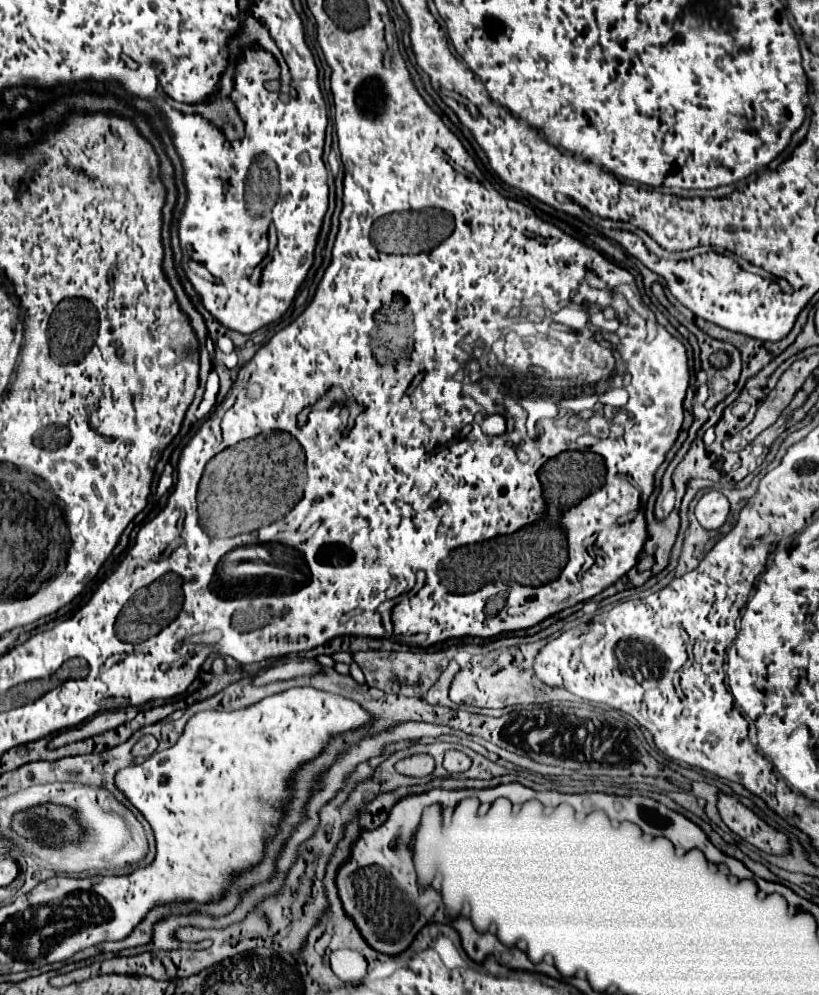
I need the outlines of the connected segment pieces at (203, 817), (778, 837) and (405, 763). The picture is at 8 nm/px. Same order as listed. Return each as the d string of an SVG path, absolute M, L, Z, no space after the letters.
M307 686L291 688L287 692L263 698L245 710L199 712L187 722L185 732L175 746L151 754L141 764L119 770L115 774L115 786L153 828L155 858L151 864L137 868L127 876L53 876L45 882L39 882L31 890L31 900L27 896L27 904L21 910L29 910L29 904L53 906L53 910L57 910L57 946L53 946L53 950L41 958L41 966L63 962L79 950L107 940L127 938L147 910L157 904L179 900L217 900L233 874L251 868L261 860L263 842L267 836L275 834L275 824L279 824L283 816L281 808L289 798L287 784L293 778L293 770L297 770L301 762L319 754L329 736L365 726L369 718L371 716L349 698Z
M725 794L719 796L719 812L723 822L729 826L729 830L741 836L745 842L769 854L787 854L789 850L787 836L761 822L749 808L745 808L733 796L725 796Z
M415 754L415 756L409 756L409 758L403 758L395 764L395 770L399 774L407 774L407 776L427 776L431 774L433 770L433 764L431 764L431 756L429 754Z

